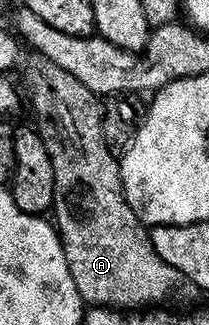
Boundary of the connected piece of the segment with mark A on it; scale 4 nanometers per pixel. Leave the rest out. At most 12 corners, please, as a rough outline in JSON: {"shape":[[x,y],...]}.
{"shape":[[34,57],[52,219],[83,304],[162,303],[158,256],[104,145],[102,99]]}

